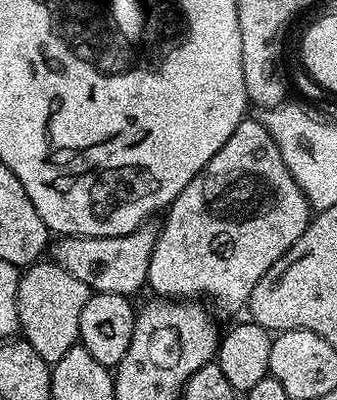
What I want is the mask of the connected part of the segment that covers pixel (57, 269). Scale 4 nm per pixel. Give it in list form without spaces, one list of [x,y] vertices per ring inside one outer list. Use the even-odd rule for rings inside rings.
[[[50,261],[33,263],[20,274],[17,285],[19,331],[46,363],[54,365],[61,361],[61,357],[79,343],[81,309],[85,309],[85,301],[89,301],[92,293],[85,281],[77,281],[73,273],[65,273],[61,265]]]

